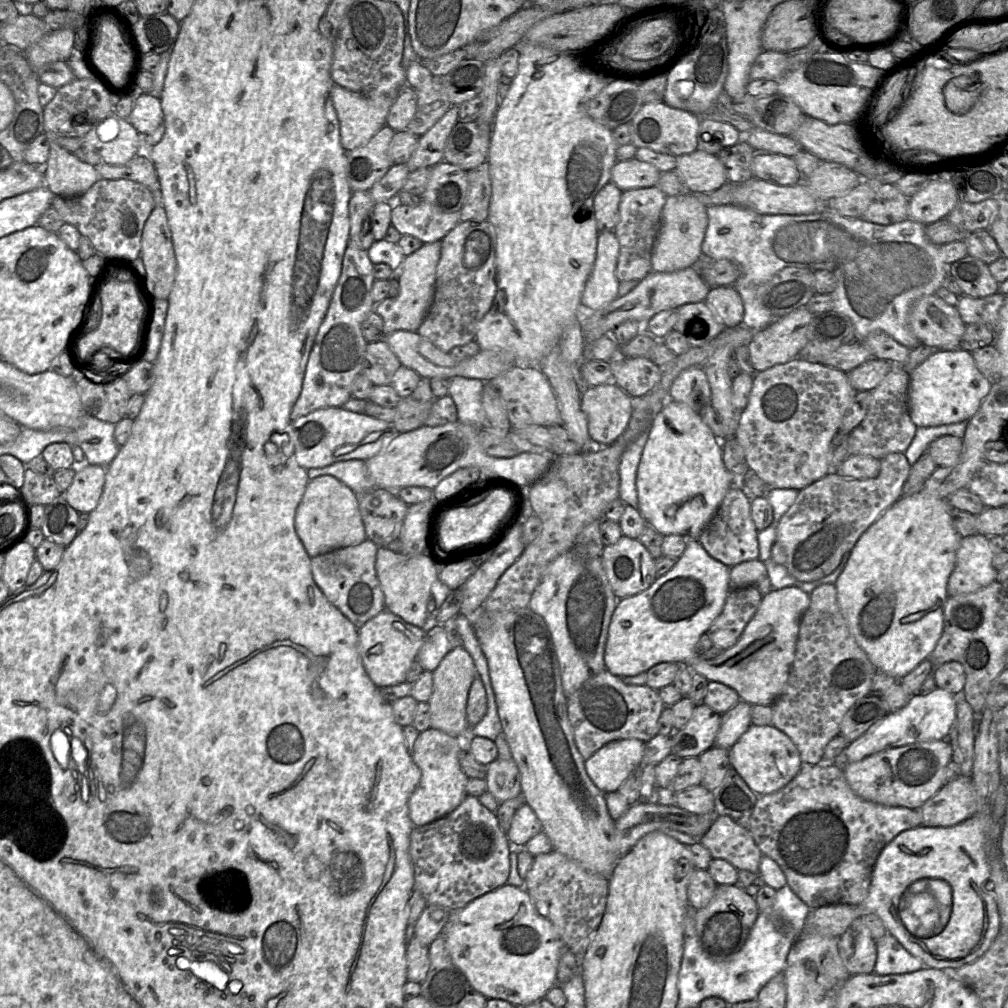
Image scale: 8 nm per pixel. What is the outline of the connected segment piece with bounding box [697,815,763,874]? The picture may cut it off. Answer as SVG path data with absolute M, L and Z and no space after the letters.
M715 816L710 828L697 840L709 850L713 858L726 860L737 870L749 870L754 874L759 874L763 854L757 847L748 828L739 825L731 817Z

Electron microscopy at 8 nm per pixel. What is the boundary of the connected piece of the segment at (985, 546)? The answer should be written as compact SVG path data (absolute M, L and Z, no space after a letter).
M983 534L962 537L956 566L948 581L948 596L976 592L997 581L997 574L989 537Z

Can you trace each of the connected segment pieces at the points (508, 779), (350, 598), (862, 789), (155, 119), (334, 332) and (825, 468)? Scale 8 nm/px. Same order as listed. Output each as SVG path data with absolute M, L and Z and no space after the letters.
M496 758L487 766L487 790L499 804L521 794L520 772L513 759Z
M369 539L332 550L311 558L312 576L326 598L346 616L356 628L385 609L385 597L376 574L378 545Z
M941 739L887 748L842 767L850 788L859 797L884 806L920 809L945 784L946 766L951 760L952 746Z
M146 93L139 95L128 120L141 136L153 133L164 120L160 98Z
M349 242L340 277L309 355L300 395L291 410L292 421L320 408L342 407L351 398L352 384L362 373L368 343L361 325L376 305L371 295L374 281L373 264L367 251Z
M799 359L756 373L753 376L748 404L738 413L735 432L735 438L744 449L749 472L754 472L770 489L798 491L825 477L830 473L831 440L838 433L843 416L855 393L844 372Z

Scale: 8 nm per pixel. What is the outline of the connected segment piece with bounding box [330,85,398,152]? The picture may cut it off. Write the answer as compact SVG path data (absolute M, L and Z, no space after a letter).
M334 85L330 96L339 121L340 142L348 152L366 144L383 126L398 95L365 97Z

